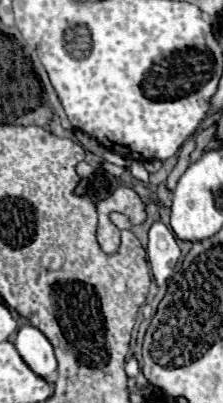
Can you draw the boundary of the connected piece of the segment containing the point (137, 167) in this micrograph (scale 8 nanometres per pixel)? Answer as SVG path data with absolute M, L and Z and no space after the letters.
M133 160L131 162L131 170L129 170L131 174L133 174L133 178L137 178L139 182L143 182L143 184L147 184L149 182L149 172L145 170L145 166L143 166L143 162L141 160Z

